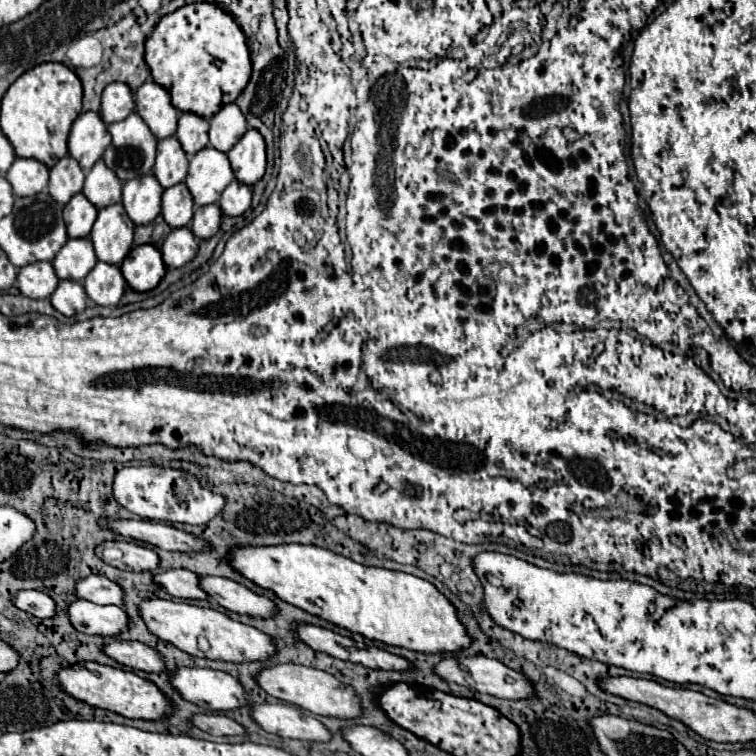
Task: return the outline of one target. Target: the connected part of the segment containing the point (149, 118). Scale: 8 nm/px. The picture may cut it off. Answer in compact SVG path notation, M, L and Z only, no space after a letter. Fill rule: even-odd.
M146 81L136 91L136 111L158 139L172 137L176 133L180 111L174 109L170 93L162 85Z

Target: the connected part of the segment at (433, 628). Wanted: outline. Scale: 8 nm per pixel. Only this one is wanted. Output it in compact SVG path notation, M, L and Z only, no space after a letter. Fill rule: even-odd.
M274 545L234 549L230 565L256 585L274 591L282 601L288 601L312 615L318 615L334 625L340 625L352 633L360 633L384 645L404 647L418 653L456 653L468 649L472 643L472 637L460 623L458 611L450 603L450 599L444 593L440 593L434 583L402 571L360 565L352 559L346 559L338 553L332 553L316 545Z

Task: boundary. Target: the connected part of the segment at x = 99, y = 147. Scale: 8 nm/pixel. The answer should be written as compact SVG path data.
M86 111L80 113L74 121L68 137L68 151L82 169L90 169L104 153L106 145L110 145L110 135L106 133L106 123L102 121L100 113Z

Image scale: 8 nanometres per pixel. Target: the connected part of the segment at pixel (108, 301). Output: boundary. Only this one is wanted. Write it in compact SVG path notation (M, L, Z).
M98 261L96 267L86 275L84 289L94 303L114 307L126 291L126 279L122 277L118 265L106 265Z

